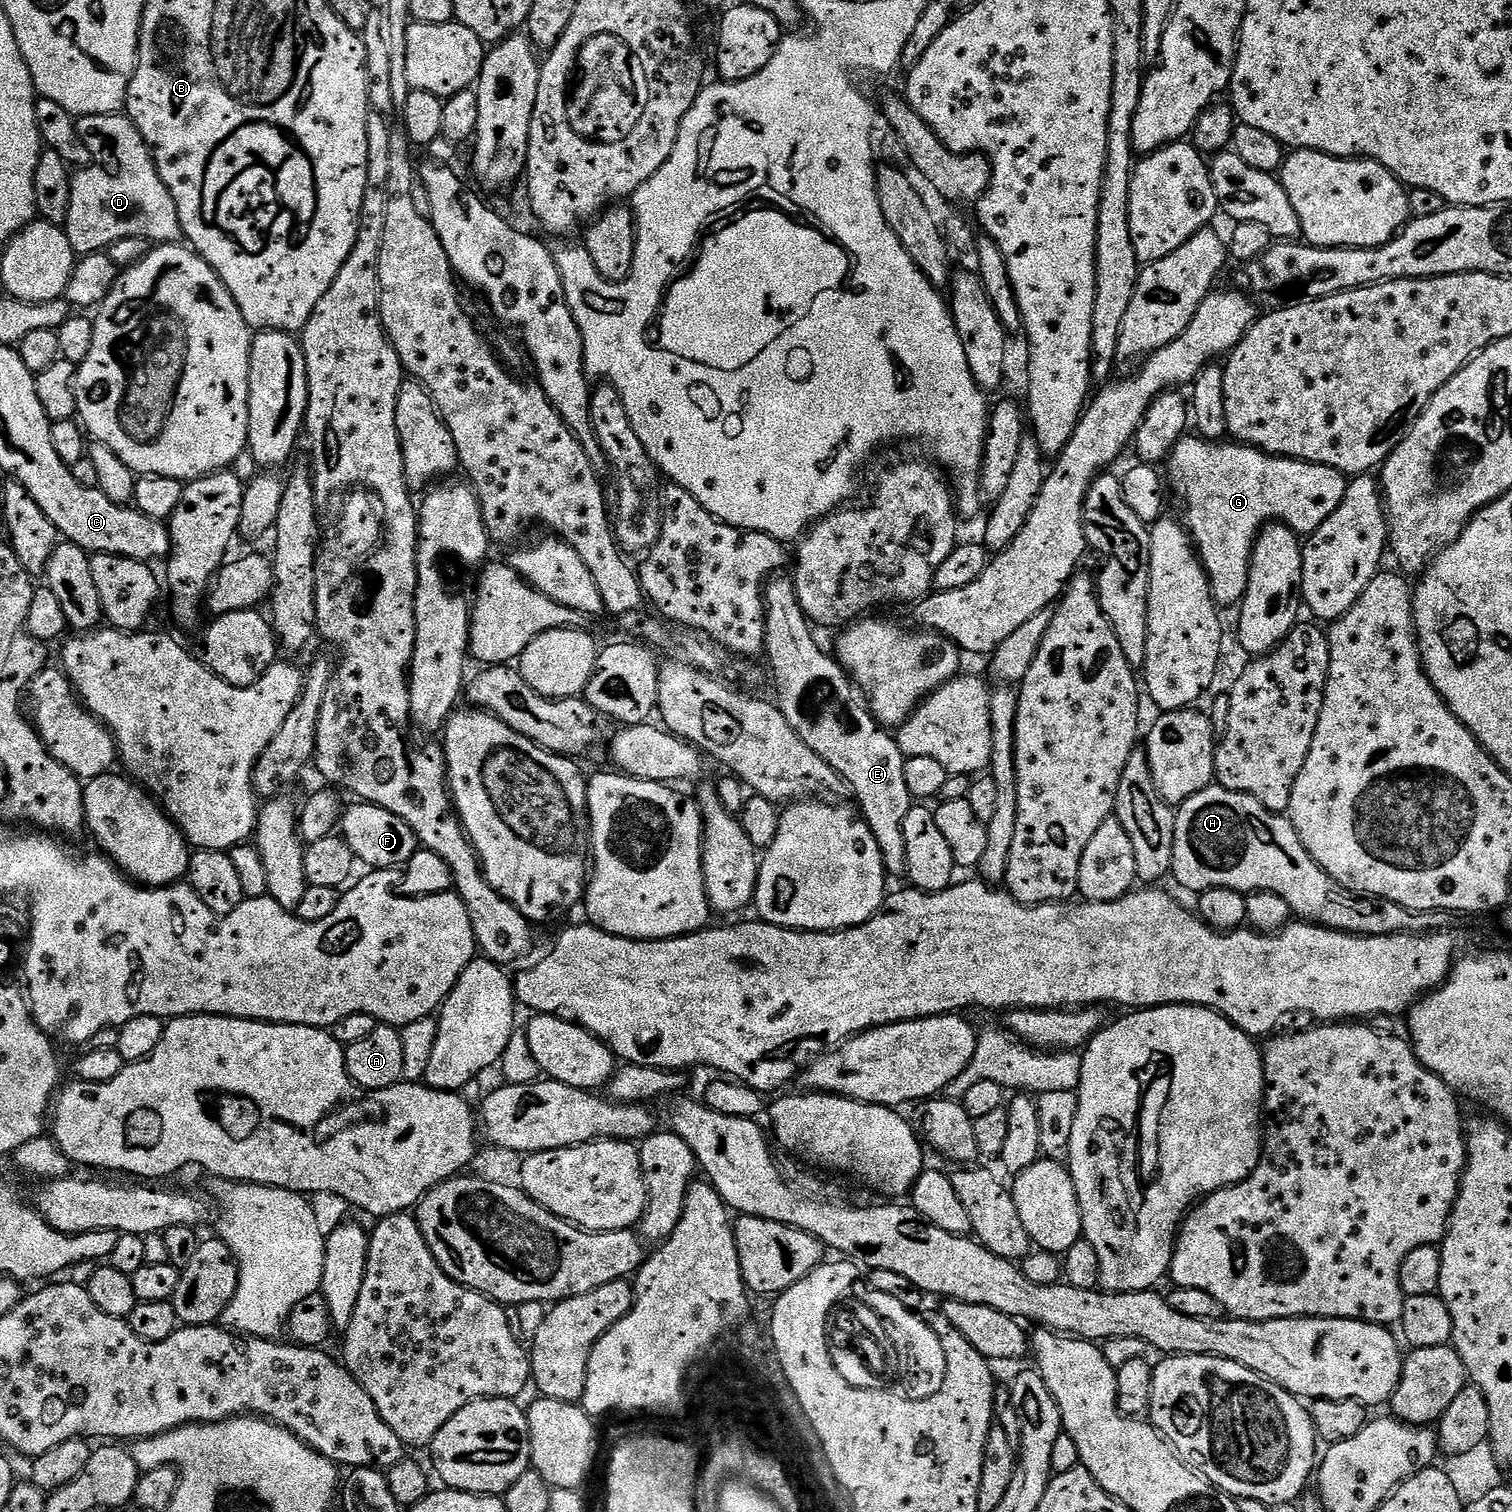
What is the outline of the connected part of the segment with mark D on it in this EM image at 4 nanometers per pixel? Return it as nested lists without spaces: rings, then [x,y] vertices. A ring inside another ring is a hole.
[[[127,115],[81,116],[76,125],[82,142],[90,150],[92,163],[83,165],[72,178],[70,214],[66,225],[72,249],[77,254],[103,252],[122,238],[146,238],[156,244],[177,243],[182,233],[176,203],[158,174],[148,143]]]

